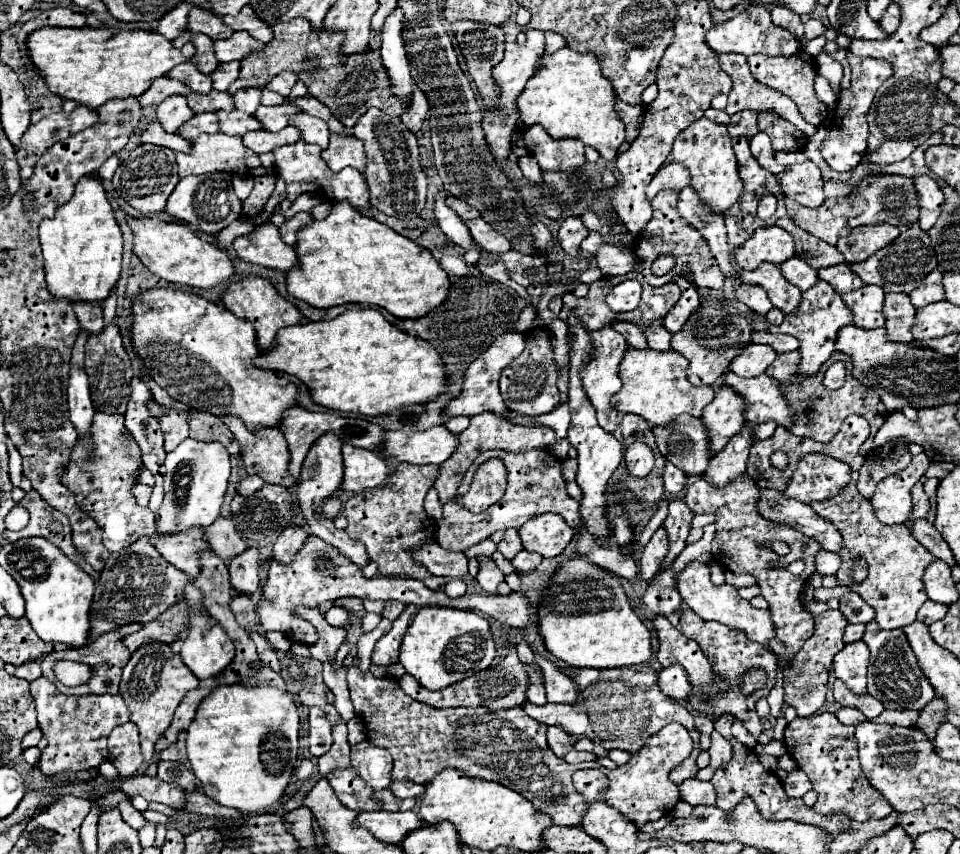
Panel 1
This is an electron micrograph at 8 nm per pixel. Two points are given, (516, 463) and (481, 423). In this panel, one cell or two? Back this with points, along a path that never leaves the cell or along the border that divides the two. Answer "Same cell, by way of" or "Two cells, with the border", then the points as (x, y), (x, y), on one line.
Two cells, with the border (488, 451), (493, 449), (500, 449), (518, 453), (533, 449), (551, 449)

